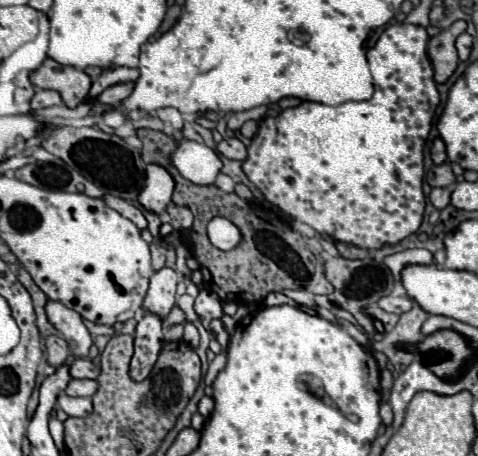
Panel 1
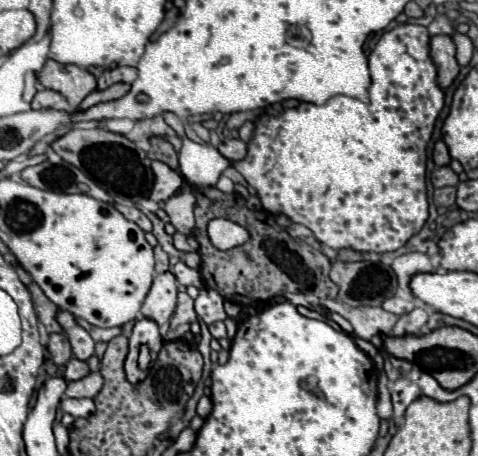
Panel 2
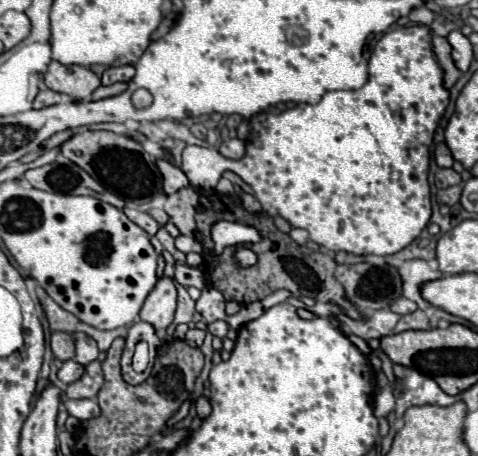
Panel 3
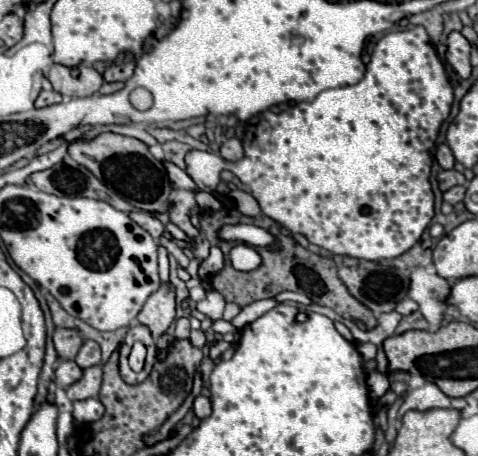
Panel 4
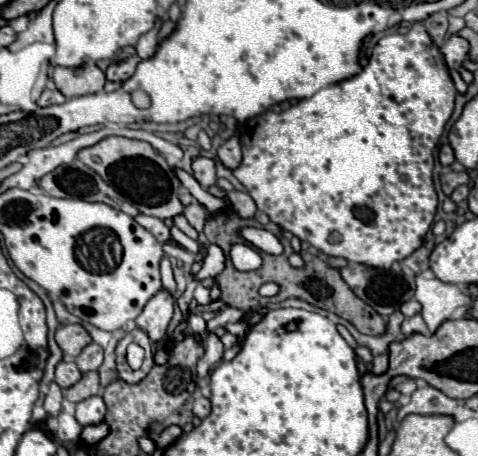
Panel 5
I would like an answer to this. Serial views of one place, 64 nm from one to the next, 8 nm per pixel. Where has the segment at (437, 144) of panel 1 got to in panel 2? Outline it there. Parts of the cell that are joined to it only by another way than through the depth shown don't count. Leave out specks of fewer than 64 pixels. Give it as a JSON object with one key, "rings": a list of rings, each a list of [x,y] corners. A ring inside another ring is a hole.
{"rings":[[[438,140],[438,142],[434,144],[434,150],[432,150],[432,158],[434,158],[436,166],[446,166],[446,164],[450,162],[450,156],[448,156],[448,148],[446,148],[446,144],[444,144],[442,140]]]}

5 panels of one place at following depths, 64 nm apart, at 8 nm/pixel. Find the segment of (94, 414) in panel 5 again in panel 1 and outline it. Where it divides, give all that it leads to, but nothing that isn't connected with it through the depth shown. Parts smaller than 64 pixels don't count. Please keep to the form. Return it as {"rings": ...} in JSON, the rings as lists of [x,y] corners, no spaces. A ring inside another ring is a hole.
{"rings":[[[60,394],[58,396],[58,406],[68,414],[68,416],[88,416],[92,412],[92,402],[90,398],[72,398],[68,394]]]}

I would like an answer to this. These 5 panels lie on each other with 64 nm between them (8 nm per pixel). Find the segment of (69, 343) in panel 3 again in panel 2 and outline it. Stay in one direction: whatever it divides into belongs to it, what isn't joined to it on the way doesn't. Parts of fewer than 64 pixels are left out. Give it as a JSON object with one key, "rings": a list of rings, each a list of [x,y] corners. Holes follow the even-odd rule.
{"rings":[[[50,334],[48,352],[50,352],[52,362],[54,362],[58,368],[62,368],[62,366],[72,358],[72,348],[70,348],[68,338],[66,338],[64,334]]]}

